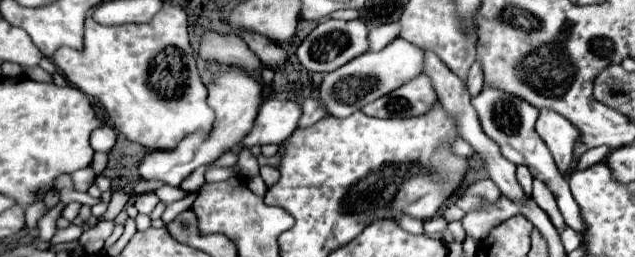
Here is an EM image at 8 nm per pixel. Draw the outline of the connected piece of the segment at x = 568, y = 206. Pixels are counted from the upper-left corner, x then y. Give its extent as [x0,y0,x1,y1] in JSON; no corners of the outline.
[471,87,587,233]

